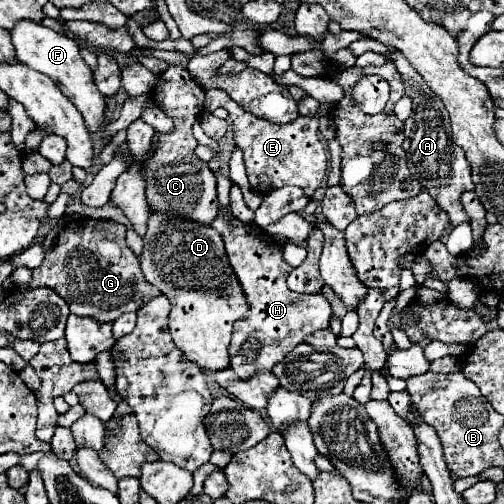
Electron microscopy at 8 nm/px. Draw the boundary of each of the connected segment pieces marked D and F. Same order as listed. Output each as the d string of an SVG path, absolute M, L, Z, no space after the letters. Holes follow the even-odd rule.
M151 215L143 243L141 269L145 279L171 301L169 329L179 335L173 337L175 345L203 371L215 373L227 369L233 323L245 317L249 305L241 291L241 283L229 265L219 233L209 225L199 225L179 217ZM161 271L169 273L161 277Z
M17 21L15 29L11 29L11 41L13 41L13 47L15 47L17 59L21 63L29 65L31 69L51 77L55 81L55 85L61 89L61 93L81 111L87 129L91 133L99 131L101 121L103 121L105 97L95 87L93 73L85 65L85 61L83 61L83 57L79 53L77 41L73 37L69 37L69 35L61 35L61 33L53 31L51 27L37 25L35 21Z

